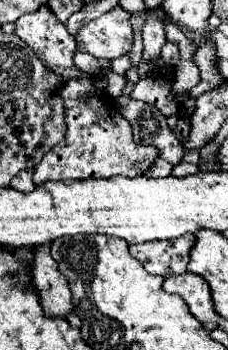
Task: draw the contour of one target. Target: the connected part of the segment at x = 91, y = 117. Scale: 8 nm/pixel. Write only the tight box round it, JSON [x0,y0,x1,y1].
[36,75,158,185]

